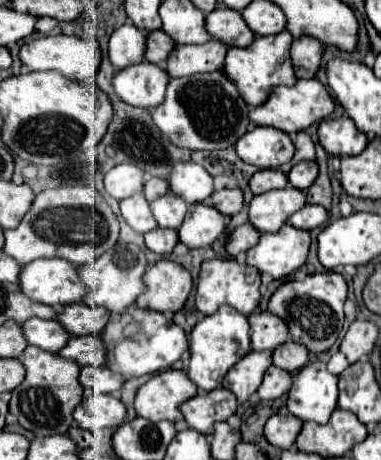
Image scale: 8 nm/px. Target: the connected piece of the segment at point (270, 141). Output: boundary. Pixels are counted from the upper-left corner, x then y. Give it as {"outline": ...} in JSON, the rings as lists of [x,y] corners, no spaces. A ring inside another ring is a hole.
{"outline":[[[255,126],[251,132],[241,136],[235,144],[237,156],[257,168],[277,168],[293,158],[291,138],[269,126]]]}

